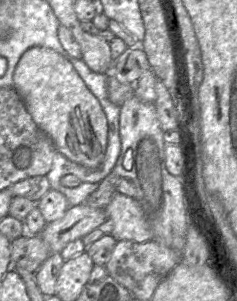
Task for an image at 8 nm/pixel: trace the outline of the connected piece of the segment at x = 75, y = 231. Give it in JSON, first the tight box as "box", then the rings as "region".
{"box":[38,204,107,254],"region":[[[80,204],[69,207],[62,218],[47,223],[38,235],[47,244],[50,254],[60,253],[68,243],[82,239],[95,229],[107,232],[107,222],[105,209]]]}

